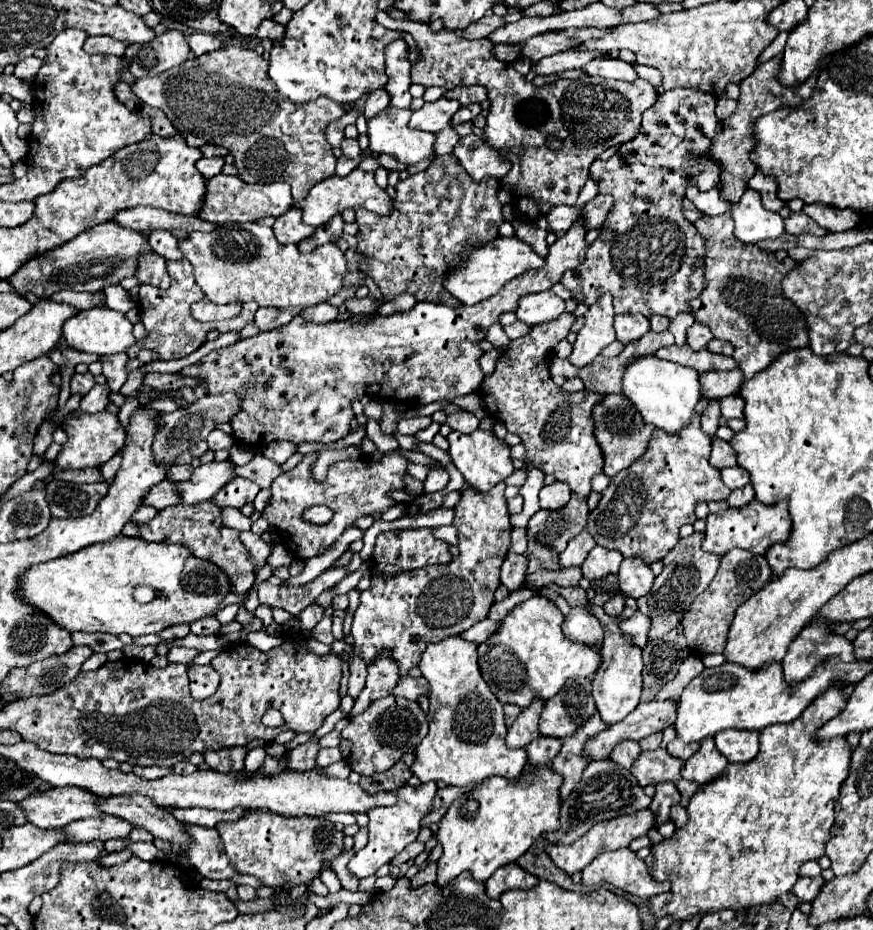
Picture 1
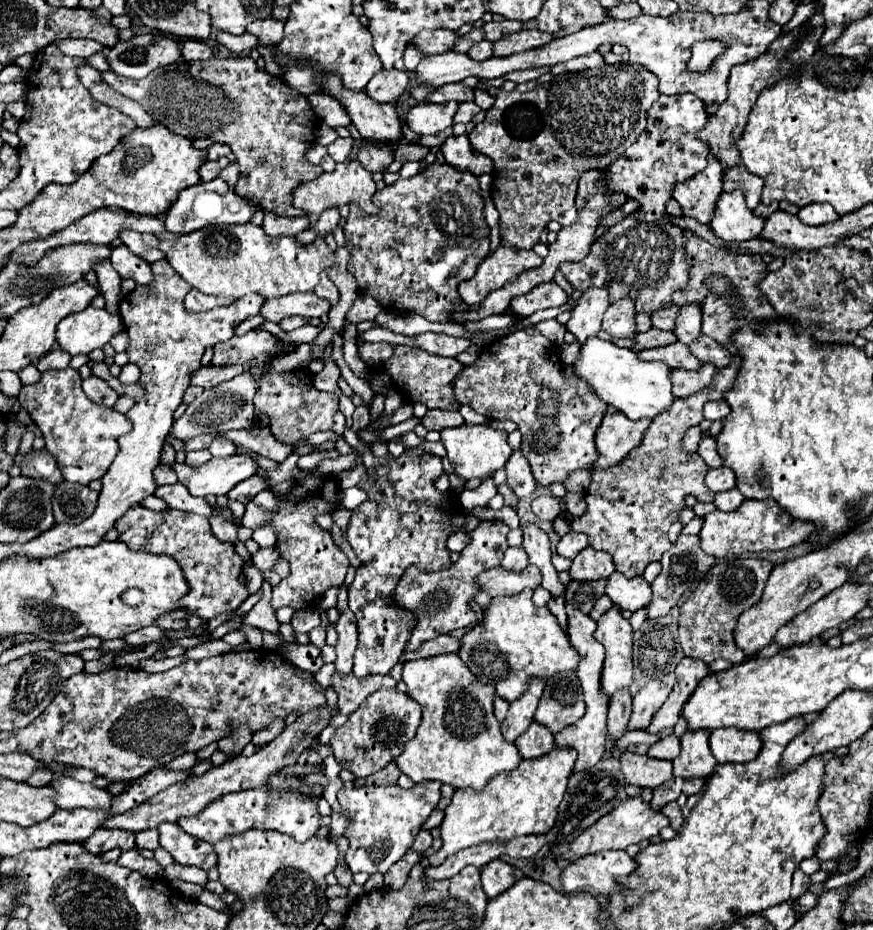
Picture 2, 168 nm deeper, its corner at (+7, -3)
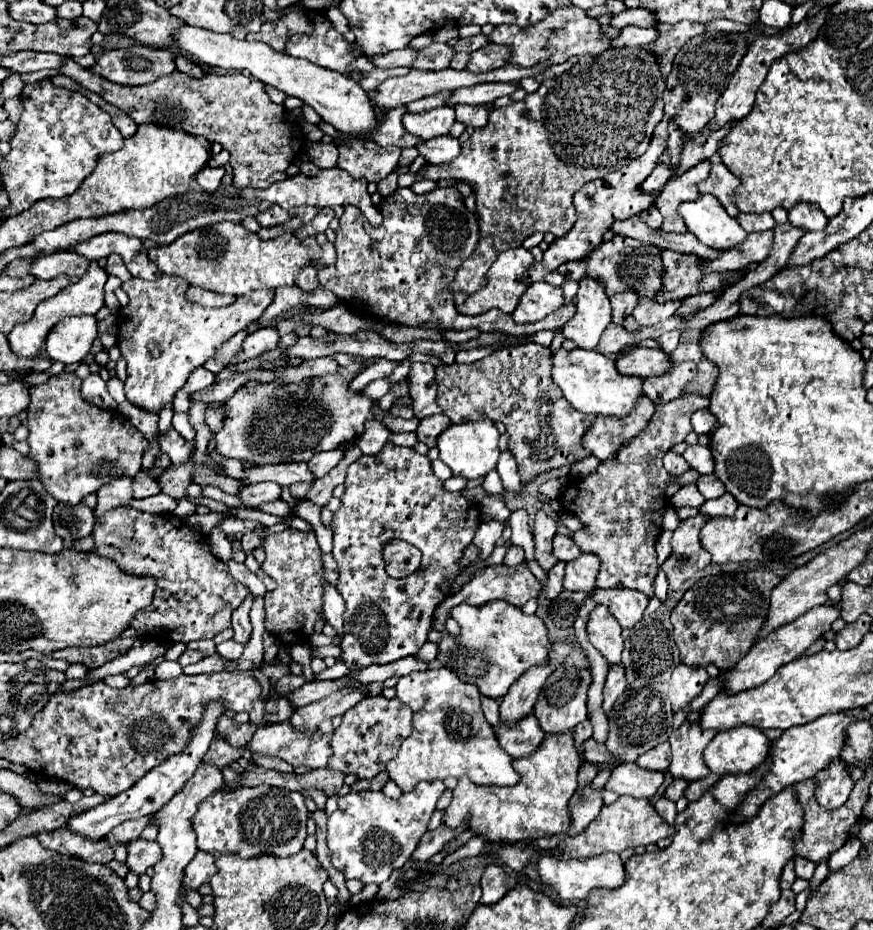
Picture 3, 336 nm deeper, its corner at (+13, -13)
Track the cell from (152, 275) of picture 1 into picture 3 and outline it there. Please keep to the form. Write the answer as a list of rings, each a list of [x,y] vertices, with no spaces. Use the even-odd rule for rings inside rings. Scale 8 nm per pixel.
[[[109,254],[105,270],[107,270],[111,276],[117,276],[117,278],[121,278],[123,282],[131,280],[131,272],[127,270],[127,266],[125,266],[125,262],[123,262],[123,258],[121,258],[119,254]]]

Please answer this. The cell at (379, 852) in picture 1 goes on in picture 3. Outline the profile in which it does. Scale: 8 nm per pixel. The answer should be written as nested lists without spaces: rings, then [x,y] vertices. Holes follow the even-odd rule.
[[[441,780],[419,782],[415,790],[403,792],[399,798],[389,798],[383,792],[349,792],[339,796],[337,810],[329,816],[327,848],[331,864],[345,878],[361,880],[363,884],[381,884],[393,870],[401,868],[417,848],[417,842],[427,832],[431,814],[445,784]]]

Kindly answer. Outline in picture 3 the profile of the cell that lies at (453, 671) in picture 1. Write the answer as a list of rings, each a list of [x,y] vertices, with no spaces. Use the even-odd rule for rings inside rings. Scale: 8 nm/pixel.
[[[431,668],[431,670],[425,670],[425,672],[413,672],[413,674],[407,674],[407,676],[401,676],[401,678],[399,678],[399,682],[397,682],[397,698],[413,710],[413,728],[417,730],[417,732],[411,732],[411,736],[403,740],[403,744],[401,744],[401,748],[399,748],[399,754],[387,764],[389,778],[391,778],[403,792],[413,790],[413,788],[417,786],[417,782],[421,782],[421,780],[445,780],[445,778],[449,778],[449,776],[455,776],[455,778],[467,776],[467,778],[469,778],[473,784],[477,784],[477,786],[513,786],[517,780],[521,780],[519,774],[517,774],[517,770],[513,770],[513,766],[511,766],[511,760],[513,760],[513,758],[499,746],[491,724],[489,724],[489,722],[485,720],[485,716],[483,716],[481,706],[479,706],[479,696],[481,696],[481,694],[479,694],[477,686],[467,684],[467,682],[461,682],[461,680],[457,678],[457,674],[453,674],[451,670],[445,670],[445,668]]]

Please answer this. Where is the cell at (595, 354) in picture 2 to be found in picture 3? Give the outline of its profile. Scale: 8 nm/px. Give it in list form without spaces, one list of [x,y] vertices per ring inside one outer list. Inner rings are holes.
[[[559,348],[551,352],[551,378],[561,388],[563,396],[569,400],[569,404],[585,414],[603,414],[603,416],[627,416],[637,400],[641,398],[641,378],[633,376],[621,376],[615,370],[615,360],[603,354],[597,354],[595,350],[581,350],[575,348],[571,352]]]

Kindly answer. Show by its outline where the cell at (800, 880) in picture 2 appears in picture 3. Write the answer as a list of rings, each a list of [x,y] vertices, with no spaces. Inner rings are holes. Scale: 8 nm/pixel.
[[[787,862],[785,864],[785,868],[783,868],[783,874],[781,874],[781,888],[783,890],[787,890],[787,888],[791,888],[791,884],[795,882],[795,870],[793,870],[793,862]]]

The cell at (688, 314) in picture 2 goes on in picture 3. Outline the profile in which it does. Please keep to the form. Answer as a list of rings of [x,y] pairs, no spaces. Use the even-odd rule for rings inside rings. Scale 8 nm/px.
[[[713,292],[689,296],[689,298],[683,300],[683,304],[681,304],[681,308],[677,310],[677,314],[681,314],[681,316],[691,316],[691,314],[695,314],[695,312],[699,312],[699,310],[711,306],[711,304],[717,300],[717,296],[719,296],[719,294],[713,294]]]

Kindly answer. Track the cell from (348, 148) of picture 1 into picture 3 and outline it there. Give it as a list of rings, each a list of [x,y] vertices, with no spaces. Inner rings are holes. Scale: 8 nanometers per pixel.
[[[311,142],[307,148],[309,162],[319,168],[335,168],[337,166],[337,146],[331,142]]]

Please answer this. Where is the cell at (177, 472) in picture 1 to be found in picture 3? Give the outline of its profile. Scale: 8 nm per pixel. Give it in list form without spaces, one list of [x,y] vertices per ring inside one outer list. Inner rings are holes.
[[[143,470],[133,478],[133,498],[149,498],[149,496],[155,496],[159,494],[159,486],[157,486],[157,480],[149,478]]]

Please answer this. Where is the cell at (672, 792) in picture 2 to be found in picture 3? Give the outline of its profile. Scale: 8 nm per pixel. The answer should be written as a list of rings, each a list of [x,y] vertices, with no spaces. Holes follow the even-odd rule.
[[[677,778],[673,784],[669,784],[669,786],[667,786],[667,790],[665,790],[665,796],[667,796],[669,800],[677,802],[677,800],[683,796],[683,792],[685,792],[685,786],[689,786],[689,782],[685,782],[683,778]]]

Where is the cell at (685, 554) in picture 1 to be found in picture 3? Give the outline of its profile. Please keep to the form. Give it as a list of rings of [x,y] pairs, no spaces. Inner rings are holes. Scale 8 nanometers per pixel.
[[[699,512],[693,518],[681,520],[681,524],[673,530],[673,554],[663,564],[663,570],[669,580],[669,592],[679,590],[687,578],[711,564],[711,554],[705,552],[705,548],[699,542],[699,530],[707,520],[709,516]]]

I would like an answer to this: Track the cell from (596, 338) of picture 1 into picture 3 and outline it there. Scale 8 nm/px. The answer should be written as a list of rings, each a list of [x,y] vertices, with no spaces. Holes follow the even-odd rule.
[[[583,278],[577,292],[577,312],[563,326],[563,336],[573,340],[579,348],[593,350],[611,322],[611,306],[605,288],[595,278]]]

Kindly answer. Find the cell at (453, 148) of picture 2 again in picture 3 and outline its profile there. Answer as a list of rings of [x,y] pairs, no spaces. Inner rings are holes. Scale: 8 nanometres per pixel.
[[[445,134],[441,138],[431,138],[421,144],[417,144],[417,150],[421,156],[425,156],[427,162],[431,164],[441,164],[441,162],[451,162],[453,158],[459,156],[459,140],[453,138],[451,134]]]

